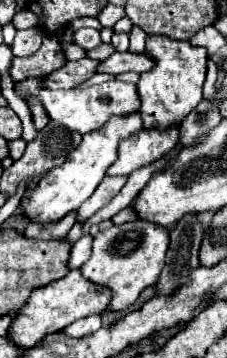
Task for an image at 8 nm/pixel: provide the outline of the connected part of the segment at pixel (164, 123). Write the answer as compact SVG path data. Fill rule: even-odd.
M160 34L146 38L146 56L154 60L152 70L142 72L136 84L142 100L142 120L144 128L168 130L174 124L180 124L188 112L202 100L202 84L206 80L206 62L208 54L204 48L192 46L190 42L180 42L164 38Z

